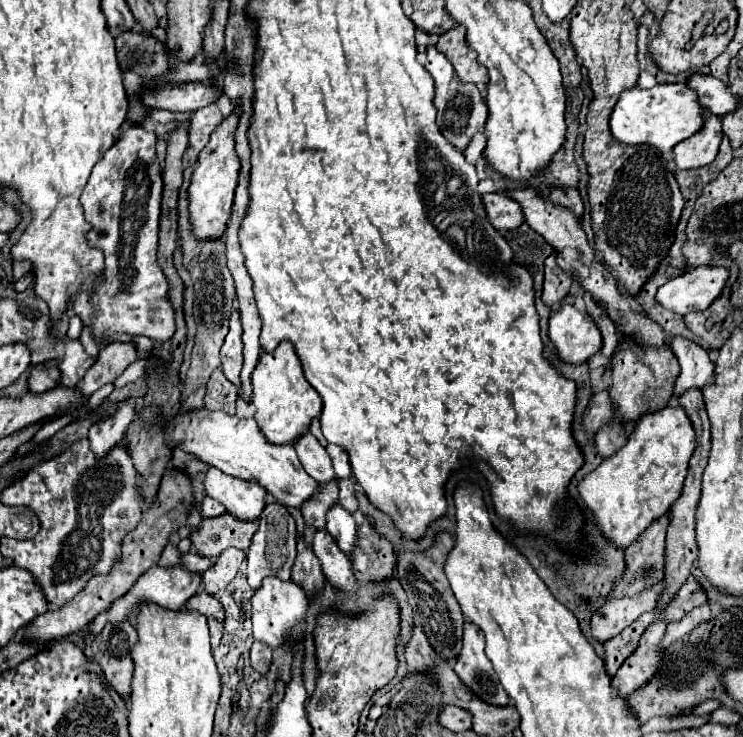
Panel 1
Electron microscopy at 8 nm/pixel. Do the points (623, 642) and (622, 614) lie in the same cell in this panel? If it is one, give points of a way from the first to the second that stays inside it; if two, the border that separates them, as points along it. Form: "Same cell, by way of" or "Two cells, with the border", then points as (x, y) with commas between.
Two cells, with the border (603, 644), (608, 639), (616, 637), (628, 625), (637, 621), (638, 617), (642, 616), (642, 613), (652, 612)

